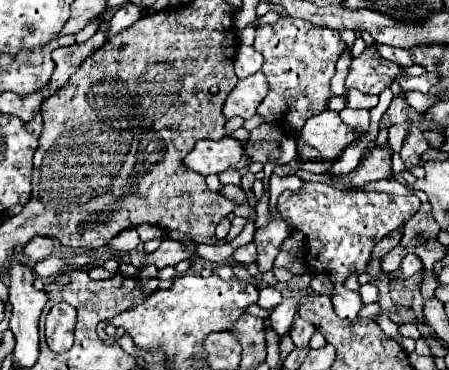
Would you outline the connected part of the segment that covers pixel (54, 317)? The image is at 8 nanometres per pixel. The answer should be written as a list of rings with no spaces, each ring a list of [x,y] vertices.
[[[57,303],[51,307],[45,321],[45,337],[51,351],[63,353],[71,349],[75,319],[75,309],[69,303]]]

